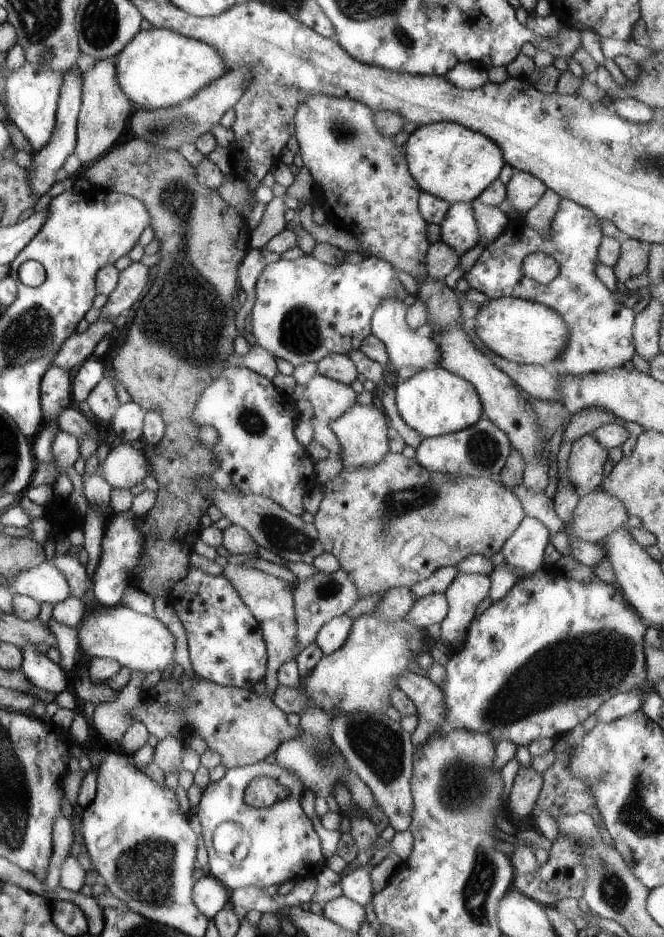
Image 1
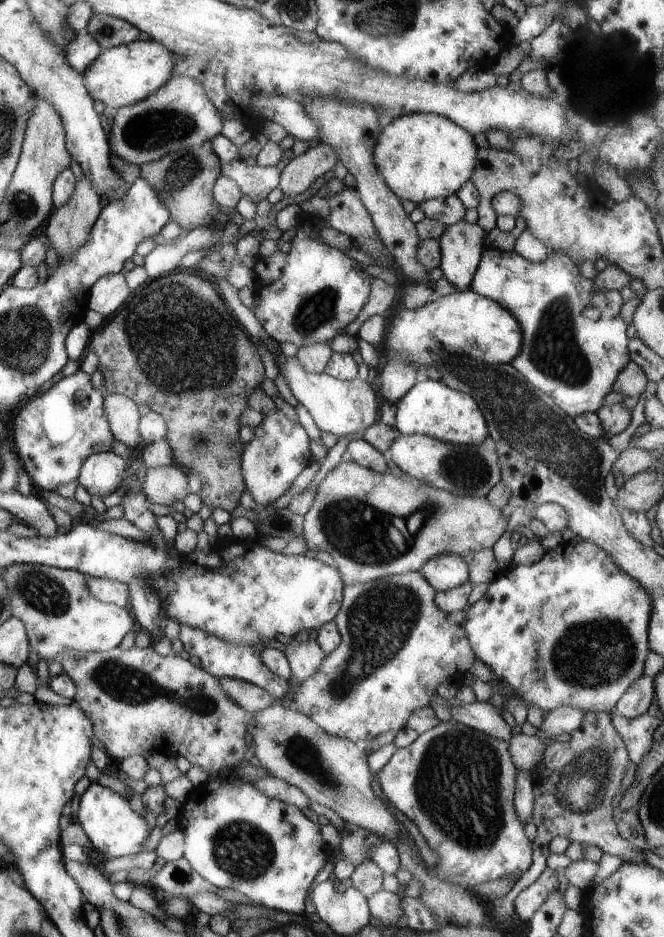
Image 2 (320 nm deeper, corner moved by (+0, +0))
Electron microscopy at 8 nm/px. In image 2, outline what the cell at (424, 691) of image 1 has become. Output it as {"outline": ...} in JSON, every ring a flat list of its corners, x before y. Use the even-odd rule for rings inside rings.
{"outline":[[476,701,461,703,451,708,452,720,488,736,509,742,512,728,504,721,500,711,492,703]]}

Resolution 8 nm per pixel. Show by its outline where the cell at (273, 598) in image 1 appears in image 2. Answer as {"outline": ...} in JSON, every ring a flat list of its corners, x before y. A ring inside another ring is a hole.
{"outline":[[294,637,286,646,285,655,291,666,291,676,303,681,319,669,326,654,314,640,299,642]]}

